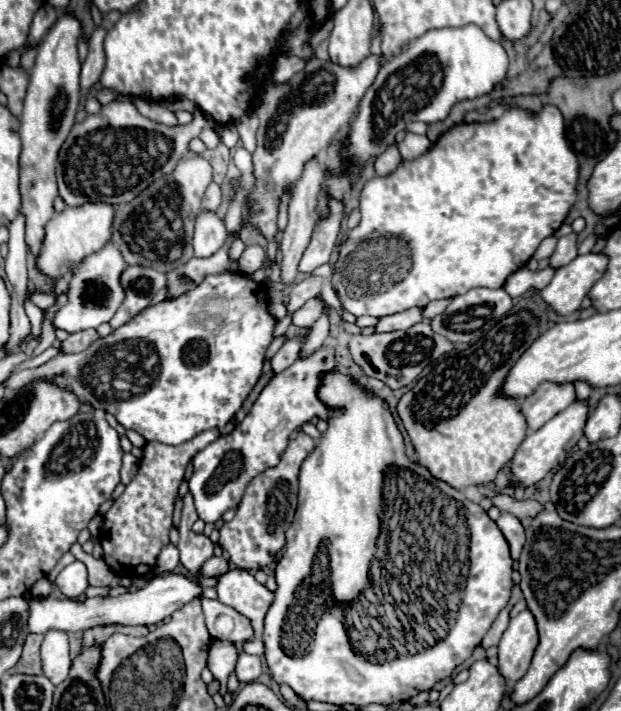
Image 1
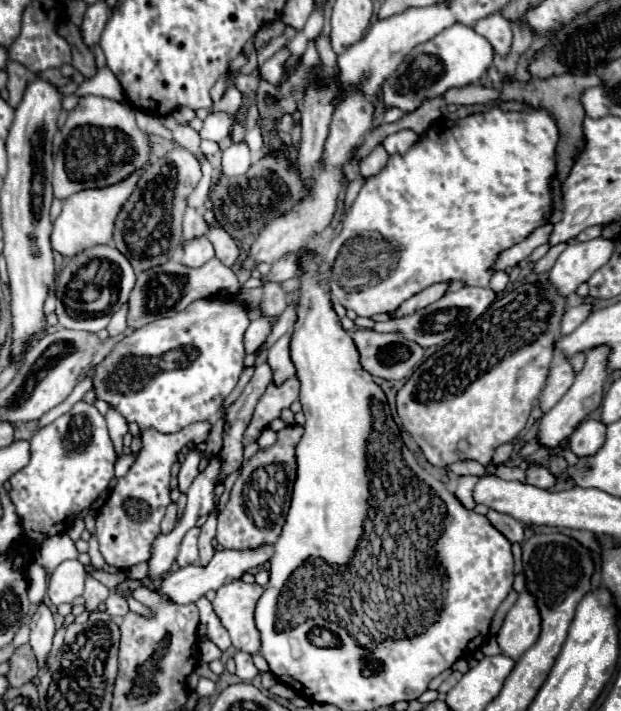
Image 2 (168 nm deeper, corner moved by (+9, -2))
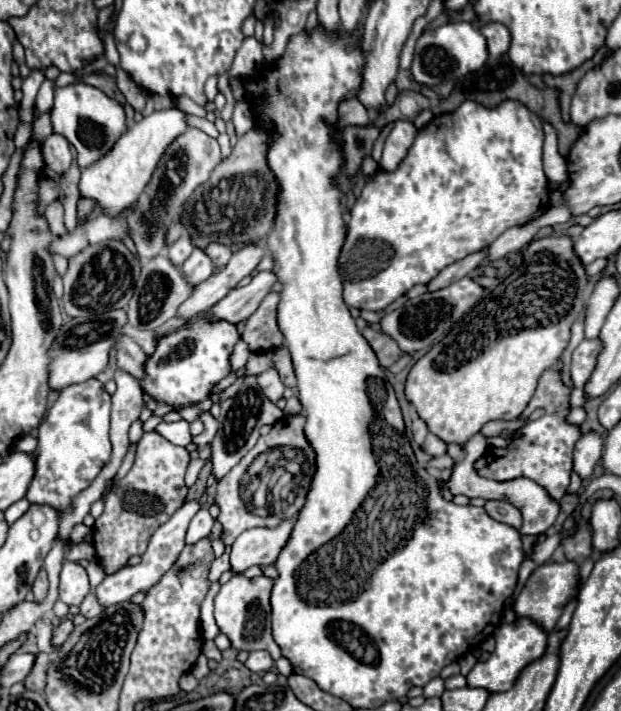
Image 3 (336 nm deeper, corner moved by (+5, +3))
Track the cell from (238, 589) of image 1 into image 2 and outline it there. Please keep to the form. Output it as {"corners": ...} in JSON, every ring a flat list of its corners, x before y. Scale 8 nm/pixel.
{"corners":[[233,580,221,586,213,600,213,608,227,628,233,646,249,654,259,652,259,632,253,622,253,612,261,594,263,588,259,584]]}

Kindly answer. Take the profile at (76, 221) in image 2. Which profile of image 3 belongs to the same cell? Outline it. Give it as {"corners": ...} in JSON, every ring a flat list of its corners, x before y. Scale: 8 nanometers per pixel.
{"corners":[[177,107,153,111,151,115,143,117,139,123,129,127,103,157,81,171,81,195,93,197,99,203,99,209,103,209,105,213,119,215,127,205,137,201,167,145,171,145,171,141,179,133,185,133,187,127,187,115]]}

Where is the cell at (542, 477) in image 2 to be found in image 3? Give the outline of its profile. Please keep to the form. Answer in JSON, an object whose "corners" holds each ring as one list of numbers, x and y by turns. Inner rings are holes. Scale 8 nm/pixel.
{"corners":[[547,369,539,379,533,399,529,401,525,411,519,415,519,419,523,419,525,425,511,435,515,439,511,441,507,439,507,447,501,447,501,449,491,447,481,459,477,459,475,471,481,477,493,479,493,481,511,481,517,477,527,477,537,485,541,485,551,499,559,501,569,485,569,475,573,471,573,447,583,435,579,425,567,423,567,415,571,411,569,395,571,395,571,389,563,385,559,371],[537,407,543,407,545,415,535,421,529,421,529,415]]}

